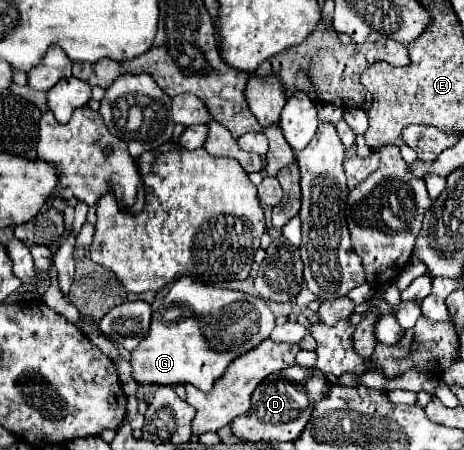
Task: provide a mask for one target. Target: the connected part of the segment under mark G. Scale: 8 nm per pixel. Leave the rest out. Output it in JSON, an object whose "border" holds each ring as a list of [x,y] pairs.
{"border":[[[181,276],[173,282],[167,298],[163,298],[153,312],[147,338],[131,352],[133,378],[139,386],[193,384],[207,392],[225,372],[227,364],[257,348],[257,344],[269,338],[273,326],[275,316],[263,298],[203,286],[189,276]]]}

